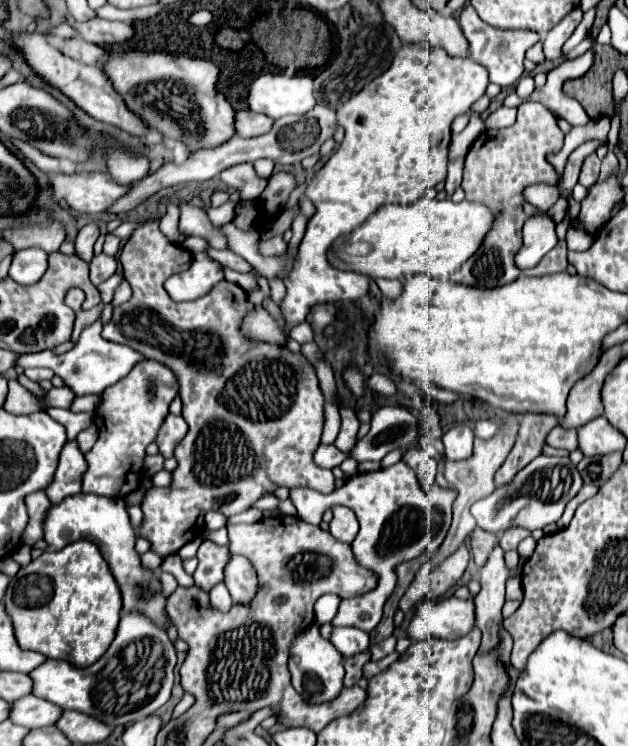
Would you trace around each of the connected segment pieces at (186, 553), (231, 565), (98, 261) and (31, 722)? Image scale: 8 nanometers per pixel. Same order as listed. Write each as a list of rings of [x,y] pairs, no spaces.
[[[200,537],[194,538],[193,540],[191,540],[190,542],[188,542],[187,544],[185,544],[179,551],[178,551],[178,555],[180,558],[182,559],[186,559],[186,558],[192,558],[196,556],[197,550],[200,546],[200,544],[202,543],[202,539]]]
[[[232,554],[224,570],[224,584],[234,602],[248,602],[256,592],[256,572],[246,556]]]
[[[96,254],[90,262],[90,280],[94,286],[102,284],[104,280],[108,280],[118,268],[118,260],[114,256],[108,256],[108,254]]]
[[[24,696],[12,704],[10,720],[26,728],[44,728],[54,726],[60,714],[64,714],[64,710],[52,706],[52,702],[44,702],[36,696]]]

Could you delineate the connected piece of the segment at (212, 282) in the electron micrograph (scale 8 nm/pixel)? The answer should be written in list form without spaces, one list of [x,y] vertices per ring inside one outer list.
[[[200,252],[192,258],[192,264],[186,272],[174,274],[166,280],[166,292],[176,302],[196,300],[208,294],[208,290],[212,290],[212,286],[216,286],[222,278],[222,264]]]

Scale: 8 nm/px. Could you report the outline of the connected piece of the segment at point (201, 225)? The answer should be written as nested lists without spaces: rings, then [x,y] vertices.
[[[180,204],[180,222],[178,222],[178,230],[184,236],[200,236],[204,240],[208,240],[208,244],[216,250],[226,250],[228,248],[228,240],[226,236],[212,226],[208,214],[204,210],[198,210],[194,206],[188,204]]]

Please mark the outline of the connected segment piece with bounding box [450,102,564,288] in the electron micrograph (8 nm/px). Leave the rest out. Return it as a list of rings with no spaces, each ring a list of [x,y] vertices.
[[[538,102],[520,104],[518,106],[518,120],[516,120],[514,126],[502,128],[502,130],[484,130],[476,138],[476,142],[472,144],[472,148],[470,148],[470,152],[466,156],[466,162],[464,162],[462,188],[464,188],[468,200],[480,200],[480,202],[488,204],[488,208],[498,212],[498,220],[492,226],[492,230],[486,236],[486,240],[480,246],[480,250],[470,260],[466,260],[464,266],[456,274],[450,276],[452,282],[468,284],[468,286],[474,286],[474,288],[498,288],[498,286],[514,282],[520,276],[520,268],[514,262],[514,254],[518,254],[518,250],[523,244],[522,228],[526,221],[526,215],[522,212],[522,202],[524,202],[522,190],[526,186],[530,186],[530,184],[536,184],[536,182],[548,182],[548,184],[556,184],[558,182],[558,176],[556,176],[554,168],[548,164],[546,156],[550,152],[558,152],[562,148],[562,140],[564,140],[564,134],[558,128],[556,118],[544,106],[540,106]]]

